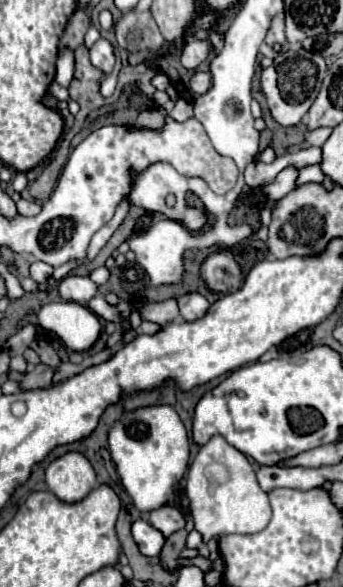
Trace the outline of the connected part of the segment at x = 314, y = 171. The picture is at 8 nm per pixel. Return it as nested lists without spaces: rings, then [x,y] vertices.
[[[310,165],[310,167],[300,169],[298,179],[296,179],[296,187],[306,185],[306,183],[322,183],[322,181],[324,181],[324,175],[322,175],[320,167],[318,165]]]

